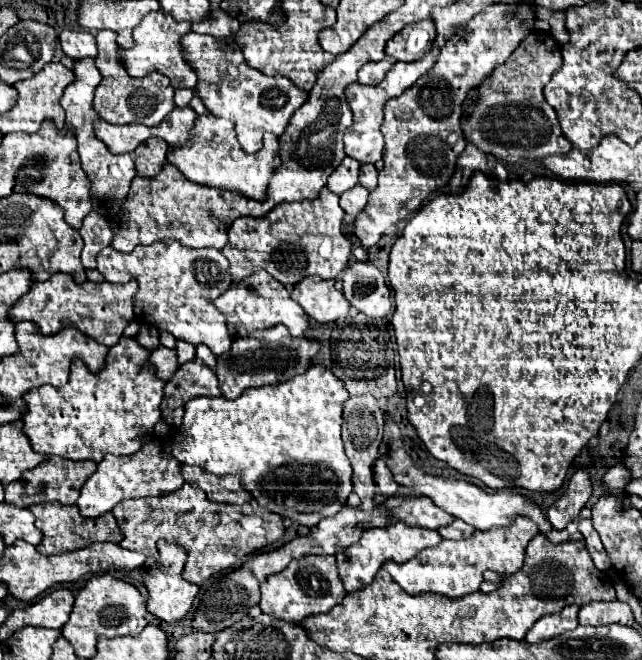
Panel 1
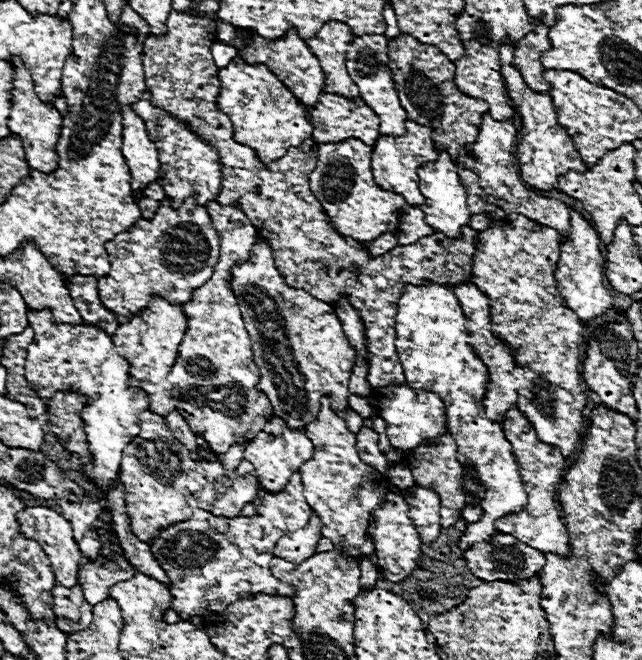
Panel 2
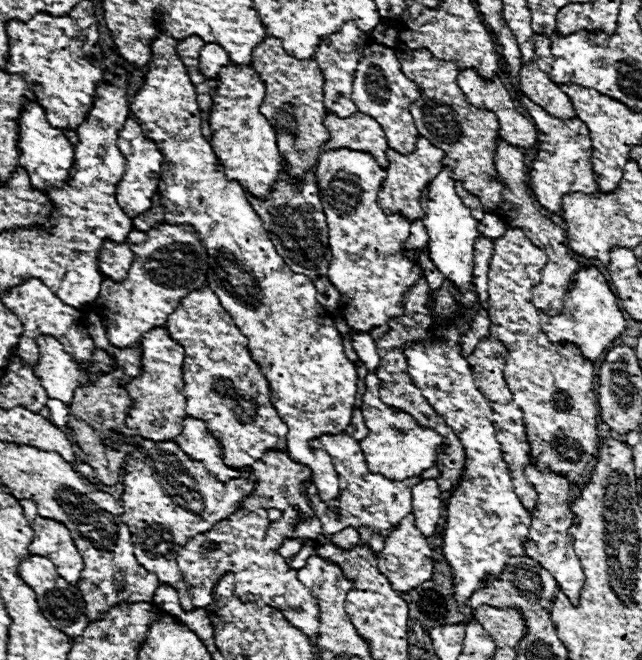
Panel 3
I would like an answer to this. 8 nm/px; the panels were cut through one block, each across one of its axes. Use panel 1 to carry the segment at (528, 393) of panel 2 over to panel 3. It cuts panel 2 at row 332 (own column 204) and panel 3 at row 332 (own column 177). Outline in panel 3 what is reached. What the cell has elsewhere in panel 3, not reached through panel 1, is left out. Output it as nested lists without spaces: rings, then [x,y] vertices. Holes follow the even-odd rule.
[[[508,228],[504,236],[494,240],[494,254],[488,270],[488,314],[490,314],[490,338],[500,340],[518,368],[518,378],[530,382],[530,392],[522,392],[514,398],[524,414],[526,436],[530,442],[530,452],[540,470],[552,470],[554,474],[564,474],[570,484],[584,488],[586,486],[586,470],[592,468],[598,454],[598,416],[600,406],[594,392],[594,366],[580,356],[574,346],[552,344],[540,328],[538,310],[530,302],[530,288],[540,280],[540,270],[544,268],[548,256],[542,248],[534,246],[522,230]]]

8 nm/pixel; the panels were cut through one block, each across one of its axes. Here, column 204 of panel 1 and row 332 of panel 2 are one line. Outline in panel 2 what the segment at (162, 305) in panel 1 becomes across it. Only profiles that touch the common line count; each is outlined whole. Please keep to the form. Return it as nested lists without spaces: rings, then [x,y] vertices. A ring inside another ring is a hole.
[[[256,238],[250,260],[232,268],[232,278],[232,290],[236,290],[236,298],[240,298],[242,318],[252,338],[254,362],[260,366],[258,390],[268,396],[274,414],[282,416],[292,428],[304,428],[316,418],[318,400],[324,394],[332,398],[332,410],[338,414],[344,412],[348,406],[348,382],[356,362],[356,350],[348,342],[336,310],[304,290],[286,286],[274,266],[272,250],[262,238]],[[284,300],[290,300],[294,308],[282,304]]]

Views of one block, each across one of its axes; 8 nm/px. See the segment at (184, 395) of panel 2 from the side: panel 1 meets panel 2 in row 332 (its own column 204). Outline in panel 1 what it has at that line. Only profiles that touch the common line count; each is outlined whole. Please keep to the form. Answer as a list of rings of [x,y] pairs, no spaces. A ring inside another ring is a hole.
[[[166,162],[158,176],[136,176],[132,180],[120,212],[110,220],[114,232],[110,246],[118,252],[128,254],[136,246],[176,240],[186,248],[222,250],[228,242],[228,222],[232,222],[232,216],[236,216],[232,198],[232,192],[220,192],[220,188],[208,188],[188,182],[176,166]]]

